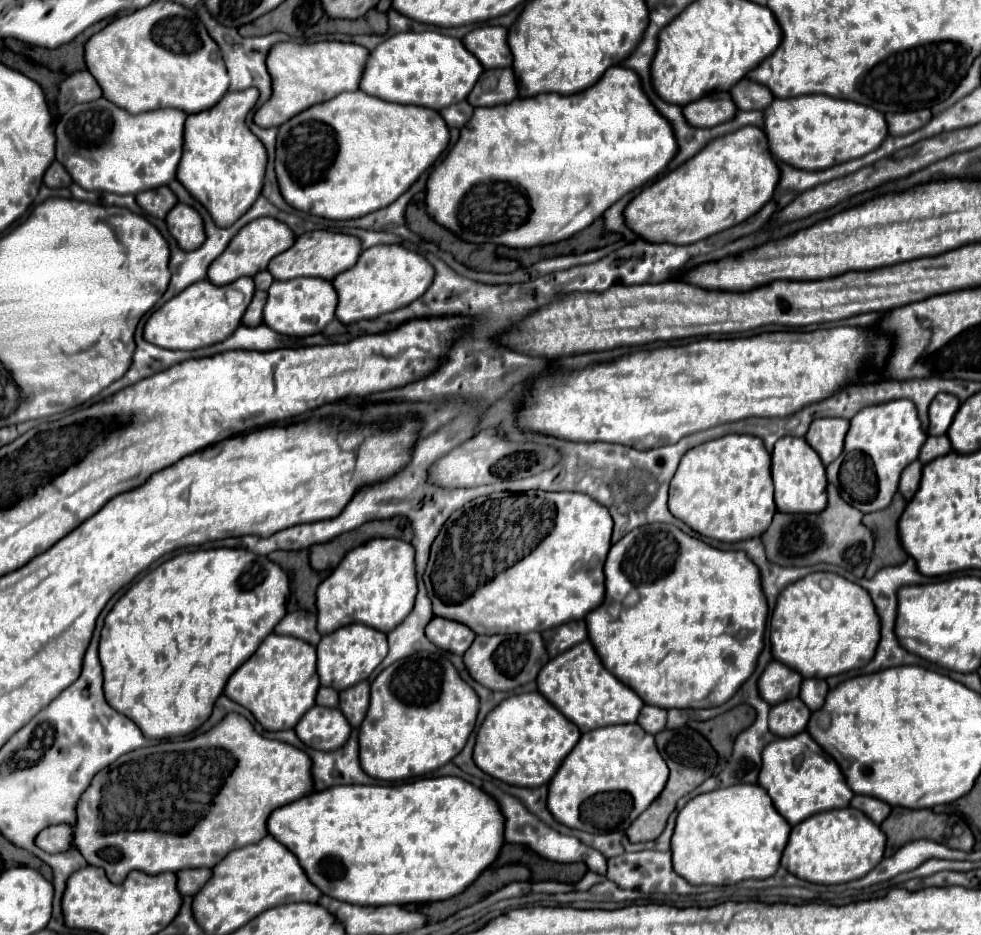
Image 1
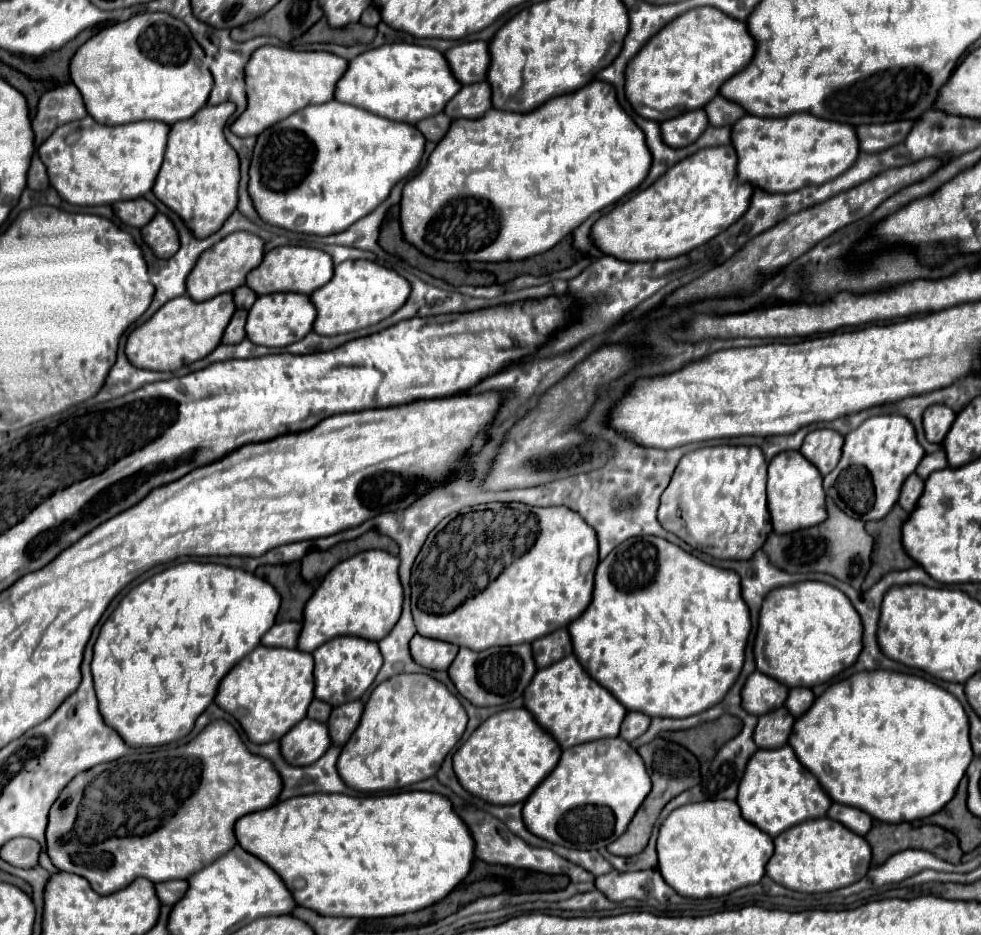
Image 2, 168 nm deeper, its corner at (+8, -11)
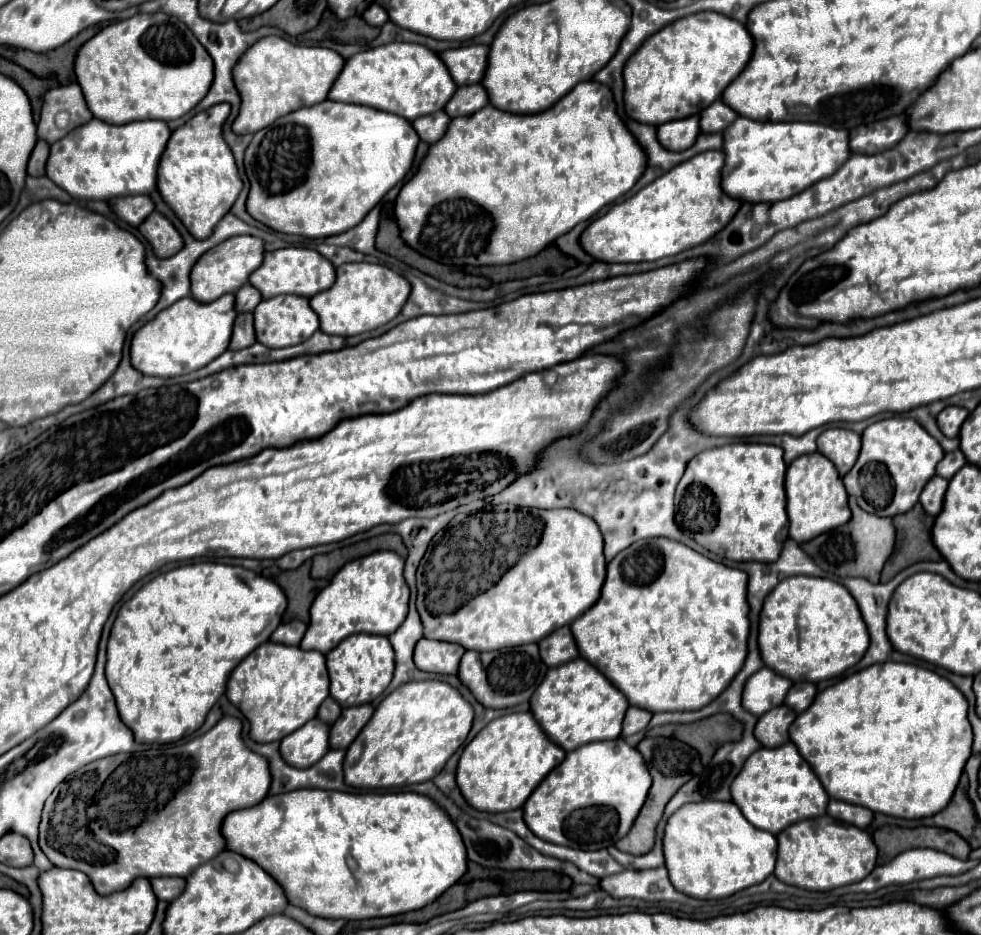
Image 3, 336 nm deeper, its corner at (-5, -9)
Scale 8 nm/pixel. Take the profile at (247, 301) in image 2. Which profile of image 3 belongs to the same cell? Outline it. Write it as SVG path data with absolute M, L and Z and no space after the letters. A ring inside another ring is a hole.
M245 283L245 285L235 293L235 309L237 309L237 313L249 313L249 311L253 311L253 309L257 307L257 303L259 303L261 299L263 299L261 293L259 293L253 285Z

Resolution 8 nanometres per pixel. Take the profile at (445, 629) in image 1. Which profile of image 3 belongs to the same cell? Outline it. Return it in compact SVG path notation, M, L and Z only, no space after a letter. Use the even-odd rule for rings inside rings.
M419 639L415 645L415 665L427 673L441 673L441 675L455 675L461 655L465 653L463 647L455 643Z

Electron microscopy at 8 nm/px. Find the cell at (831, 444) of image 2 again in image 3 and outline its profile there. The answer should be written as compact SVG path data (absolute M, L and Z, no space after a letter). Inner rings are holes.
M827 429L817 439L817 449L833 461L839 475L847 475L861 449L861 437L847 429Z

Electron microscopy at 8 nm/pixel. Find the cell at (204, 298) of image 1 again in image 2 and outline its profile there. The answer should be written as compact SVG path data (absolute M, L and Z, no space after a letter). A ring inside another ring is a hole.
M222 293L208 301L194 301L188 295L162 305L144 325L136 327L126 341L126 355L134 367L152 371L174 371L186 363L206 357L214 351L236 311L232 293Z

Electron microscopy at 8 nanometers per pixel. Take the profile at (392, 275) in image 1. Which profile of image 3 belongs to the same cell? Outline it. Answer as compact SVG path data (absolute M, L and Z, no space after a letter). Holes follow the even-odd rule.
M343 263L337 267L335 285L327 291L311 297L311 305L319 317L321 331L327 335L351 337L365 331L373 331L397 317L411 293L407 279L397 275L385 265L373 263Z

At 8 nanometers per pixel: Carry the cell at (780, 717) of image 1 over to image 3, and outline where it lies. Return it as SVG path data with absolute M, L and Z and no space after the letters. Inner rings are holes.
M779 705L763 713L755 725L755 737L763 747L779 747L789 741L789 725L795 719L795 711L787 705Z

